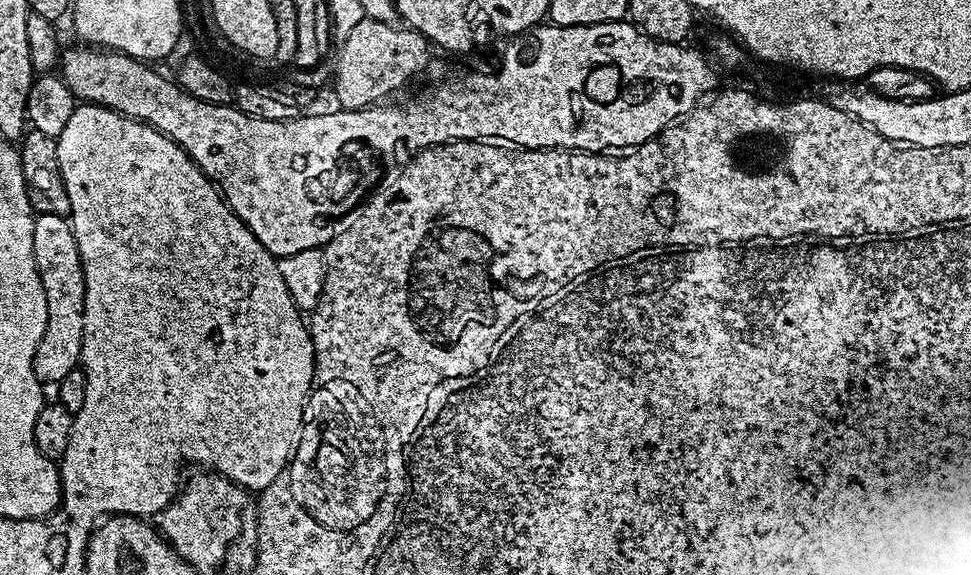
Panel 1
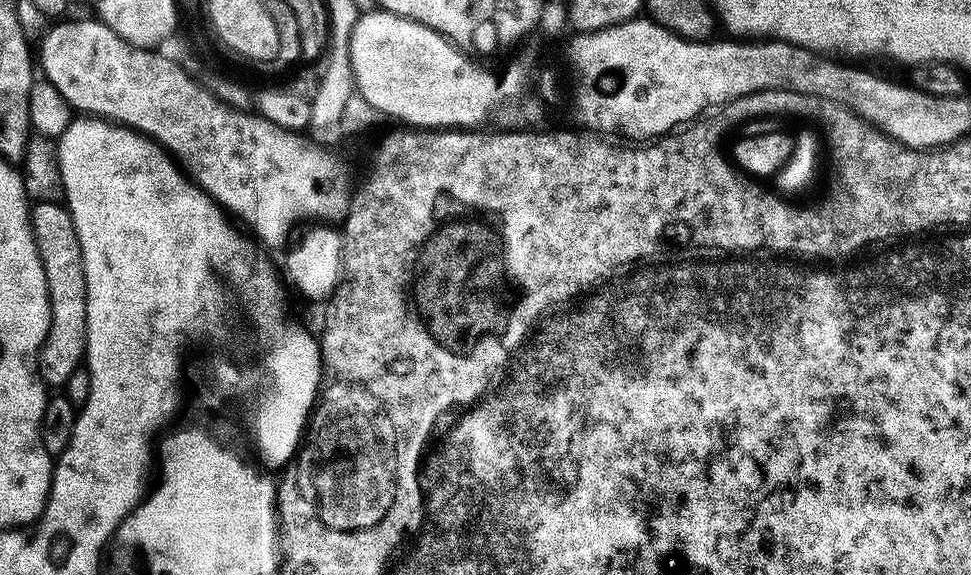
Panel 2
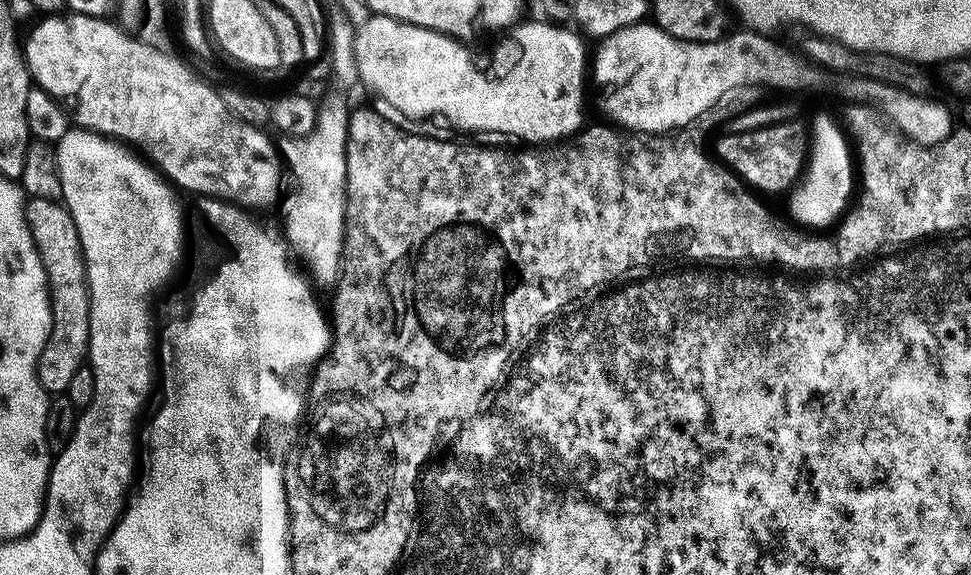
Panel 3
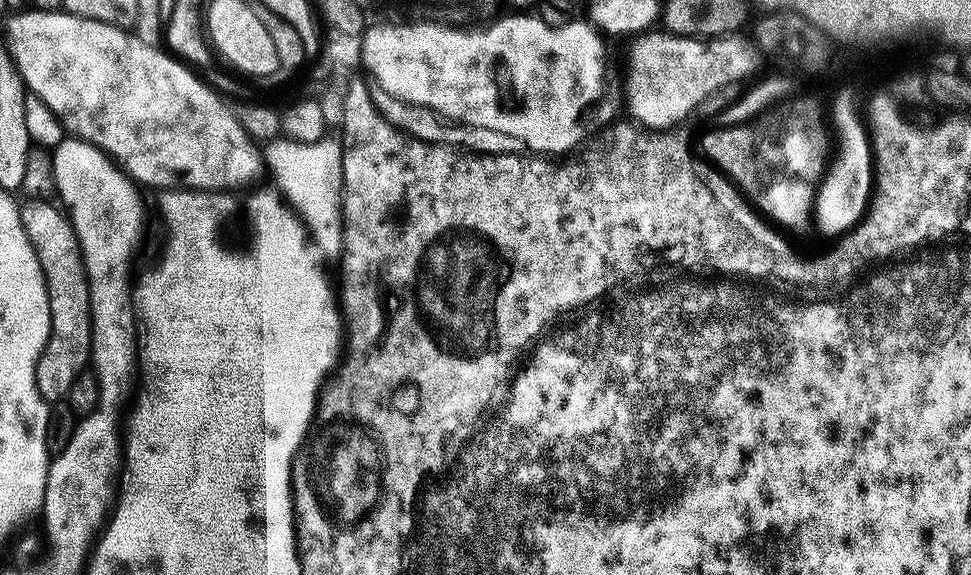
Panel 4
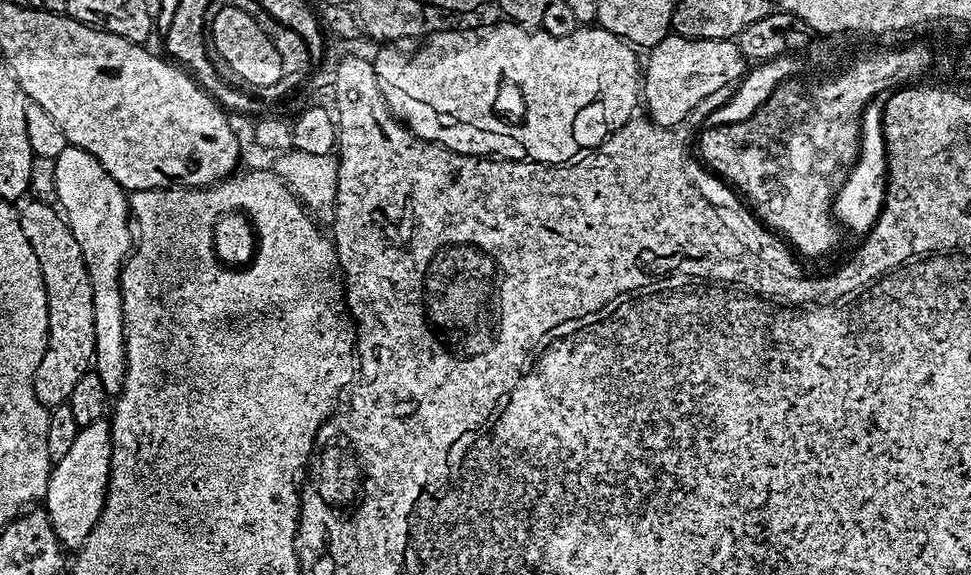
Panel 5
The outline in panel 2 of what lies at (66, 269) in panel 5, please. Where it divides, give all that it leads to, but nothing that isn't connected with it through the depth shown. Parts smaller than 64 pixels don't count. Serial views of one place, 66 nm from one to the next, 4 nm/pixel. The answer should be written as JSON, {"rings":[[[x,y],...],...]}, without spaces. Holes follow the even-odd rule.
{"rings":[[[33,203],[32,236],[36,239],[36,249],[46,274],[48,301],[50,302],[50,326],[40,347],[38,371],[45,385],[62,386],[74,370],[81,367],[86,353],[86,274],[82,262],[82,250],[78,234],[74,230],[72,216],[63,203]]]}

